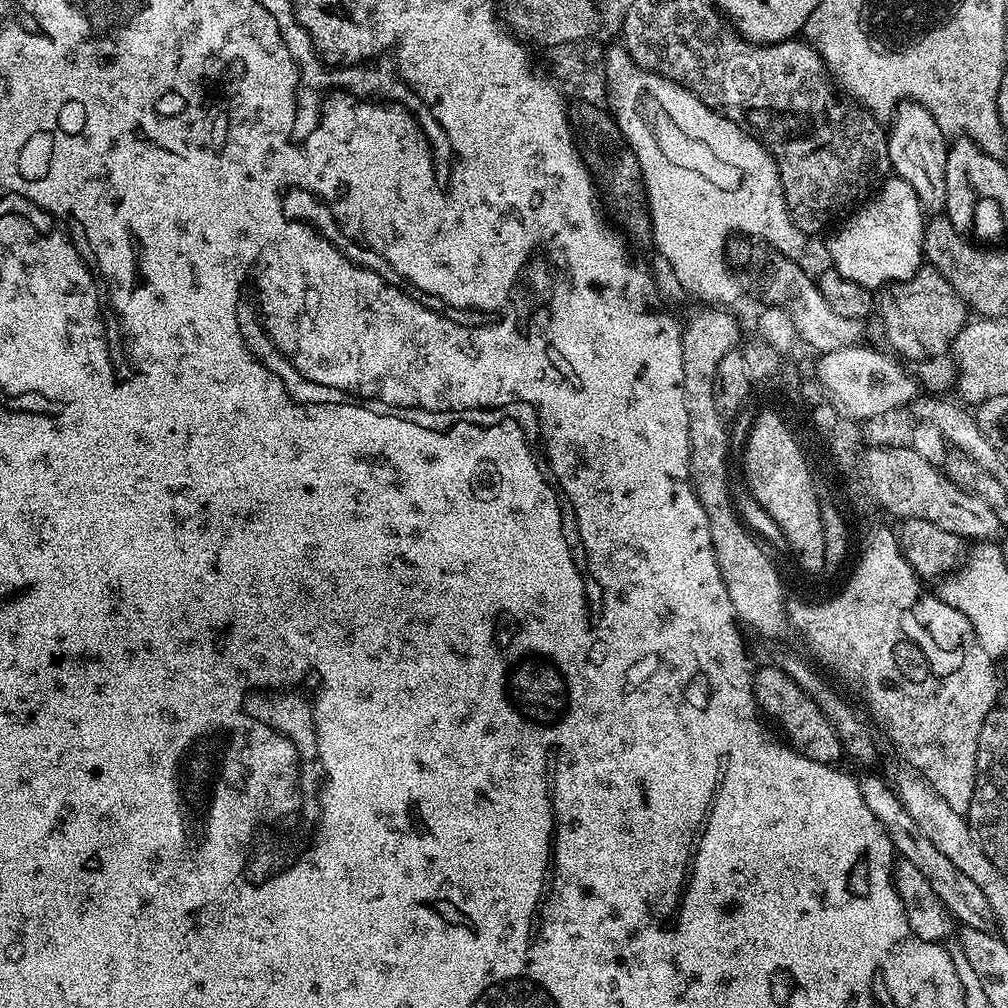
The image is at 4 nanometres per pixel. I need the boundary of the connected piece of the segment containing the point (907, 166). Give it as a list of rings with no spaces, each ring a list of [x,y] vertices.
[[[905,102],[896,107],[890,120],[888,133],[888,153],[892,163],[891,171],[901,176],[910,186],[914,186],[914,194],[918,194],[920,205],[925,213],[940,214],[945,211],[946,202],[946,158],[949,141],[944,131],[934,122],[930,110],[926,110],[915,102]]]

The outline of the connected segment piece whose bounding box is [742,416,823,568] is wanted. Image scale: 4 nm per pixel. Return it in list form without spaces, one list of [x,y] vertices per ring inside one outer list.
[[[774,416],[755,417],[742,448],[744,476],[752,496],[764,507],[764,512],[776,523],[784,535],[788,549],[797,548],[801,563],[807,568],[818,568],[823,556],[820,518],[817,515],[816,499],[809,483],[808,472],[796,445]]]

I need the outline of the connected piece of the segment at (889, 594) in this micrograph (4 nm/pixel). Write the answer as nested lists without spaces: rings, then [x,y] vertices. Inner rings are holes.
[[[882,528],[874,533],[868,540],[868,545],[864,548],[864,557],[860,563],[855,565],[858,572],[856,580],[852,580],[852,588],[836,600],[836,604],[824,604],[824,608],[792,608],[788,615],[789,625],[796,628],[804,635],[804,640],[825,660],[828,664],[833,664],[836,668],[841,668],[848,676],[853,676],[858,683],[864,687],[864,696],[868,699],[868,704],[872,707],[872,712],[884,723],[884,728],[888,731],[888,736],[892,739],[894,747],[900,751],[900,756],[907,767],[913,768],[924,777],[926,783],[938,790],[942,798],[946,798],[947,804],[953,810],[968,813],[970,802],[974,798],[974,786],[976,785],[976,751],[978,750],[978,734],[982,730],[982,722],[986,722],[986,714],[990,714],[992,709],[997,707],[996,695],[1000,692],[1000,684],[996,681],[996,668],[994,658],[982,650],[982,646],[976,640],[974,630],[966,618],[966,614],[959,612],[954,606],[942,602],[939,595],[924,592],[925,585],[922,583],[915,570],[908,564],[908,559],[900,551],[900,542],[895,531]]]

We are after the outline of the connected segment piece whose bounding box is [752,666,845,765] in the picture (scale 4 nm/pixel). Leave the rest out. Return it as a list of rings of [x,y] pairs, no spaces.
[[[757,667],[752,677],[752,689],[756,707],[769,721],[777,720],[780,723],[779,731],[783,733],[787,743],[791,744],[792,749],[798,754],[802,754],[814,762],[830,765],[835,765],[839,761],[836,759],[845,755],[844,746],[841,744],[834,726],[830,726],[830,722],[826,720],[826,714],[822,714],[822,710],[816,703],[801,690],[798,682],[794,682],[794,678],[790,678],[780,667]]]

